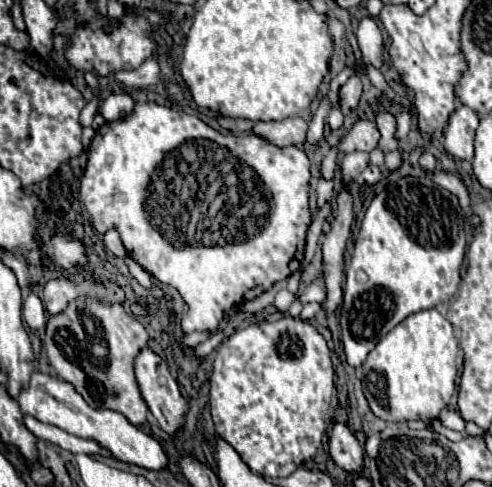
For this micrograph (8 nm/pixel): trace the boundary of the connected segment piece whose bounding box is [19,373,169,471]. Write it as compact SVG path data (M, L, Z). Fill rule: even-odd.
M33 373L29 389L21 391L19 395L19 407L25 415L33 415L35 419L43 423L51 423L61 427L63 431L77 435L77 437L91 437L103 447L107 447L119 461L123 463L133 463L149 471L163 471L169 467L169 457L163 451L161 443L145 433L141 427L135 427L127 421L125 415L119 415L117 411L111 409L93 409L85 403L85 399L73 389L71 383L53 379L43 373Z

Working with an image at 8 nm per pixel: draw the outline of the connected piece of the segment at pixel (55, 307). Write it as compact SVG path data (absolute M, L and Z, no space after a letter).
M53 279L45 285L43 305L49 315L59 315L59 311L63 311L71 299L77 299L77 287L71 279Z

